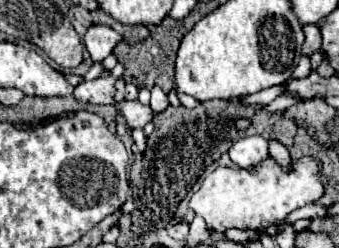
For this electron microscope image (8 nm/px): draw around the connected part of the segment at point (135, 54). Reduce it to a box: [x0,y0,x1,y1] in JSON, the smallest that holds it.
[114,16,194,92]

